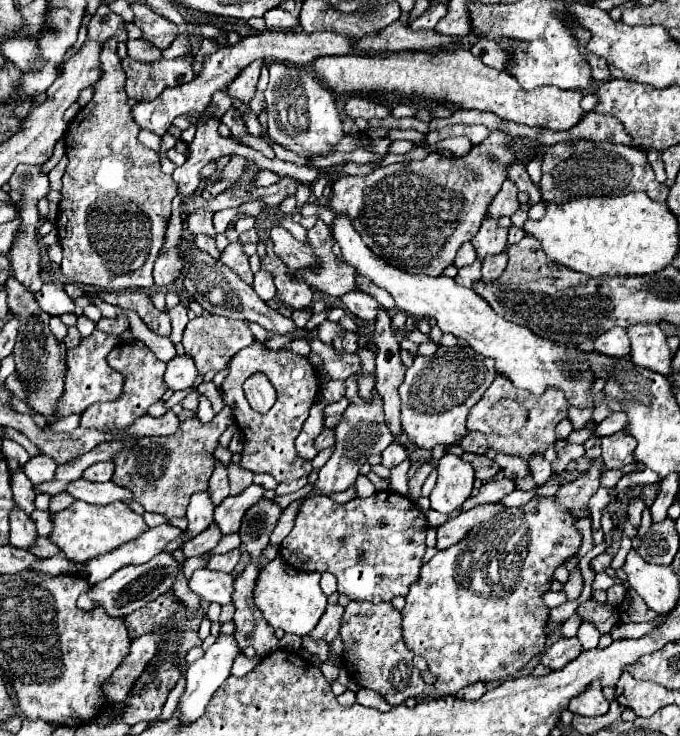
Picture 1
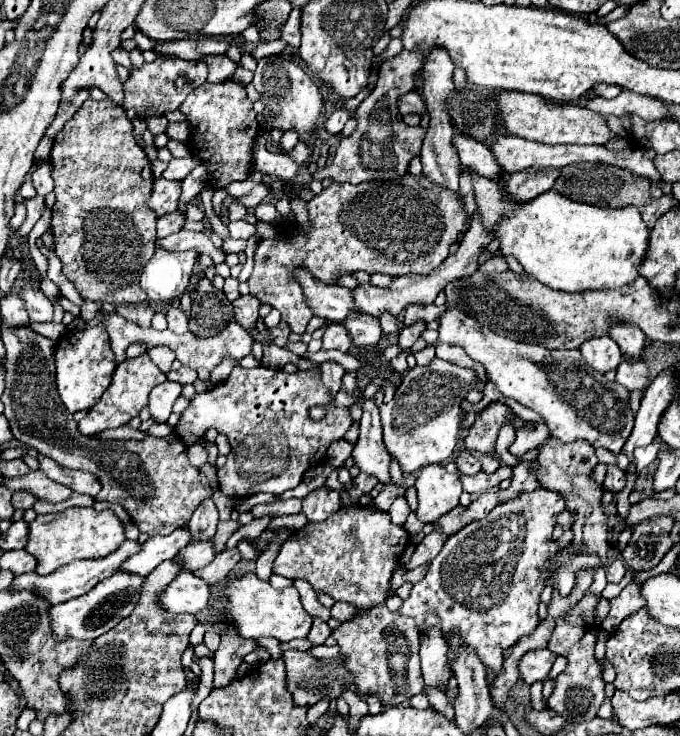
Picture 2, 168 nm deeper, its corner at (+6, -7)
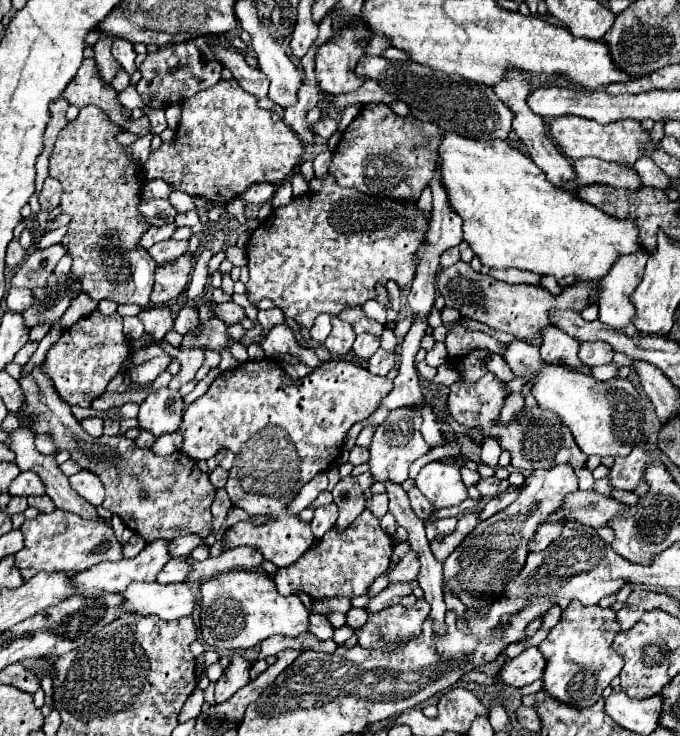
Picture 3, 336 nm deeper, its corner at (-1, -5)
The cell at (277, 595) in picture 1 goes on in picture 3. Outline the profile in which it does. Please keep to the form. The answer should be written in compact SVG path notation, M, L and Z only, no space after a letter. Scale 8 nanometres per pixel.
M228 571L200 587L202 611L200 611L200 633L202 641L216 651L244 651L266 637L288 635L298 637L308 631L310 611L298 595L280 595L274 581L262 571Z

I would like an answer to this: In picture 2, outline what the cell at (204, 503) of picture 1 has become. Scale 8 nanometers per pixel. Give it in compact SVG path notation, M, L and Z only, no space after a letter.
M177 529L167 537L159 537L159 539L147 539L141 545L141 551L131 555L131 559L127 559L127 563L123 563L123 567L119 567L121 573L133 573L139 577L147 577L159 563L173 559L181 547L185 547L189 543L189 529Z

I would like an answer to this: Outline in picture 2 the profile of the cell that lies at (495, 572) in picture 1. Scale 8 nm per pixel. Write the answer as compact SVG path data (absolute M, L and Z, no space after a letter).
M539 487L539 489L531 491L531 493L523 493L523 495L519 495L517 499L513 499L513 501L509 501L509 503L503 503L503 505L493 507L493 511L491 511L485 519L475 521L475 523L469 523L467 527L463 527L461 531L457 531L455 535L451 535L451 537L445 541L441 553L431 561L431 567L429 567L427 575L425 575L425 577L423 577L423 579L413 587L409 599L403 601L401 613L403 613L403 615L411 615L411 617L417 621L417 625L421 627L423 621L425 621L425 613L433 611L433 613L441 619L441 627L443 627L445 635L447 635L447 631L453 629L453 627L455 627L457 631L461 631L461 633L463 633L463 643L465 643L463 647L475 649L477 655L481 657L483 665L485 665L487 669L499 673L499 671L501 671L501 665L503 665L503 651L509 649L511 645L515 645L523 635L533 633L535 627L537 627L537 623L539 623L539 617L537 617L537 605L539 605L539 593L541 593L541 589L545 587L545 585L539 581L539 577L541 577L541 569L539 569L539 565L543 565L551 555L555 555L557 543L549 541L549 537L551 537L551 533L553 533L553 527L555 527L557 515L559 515L563 509L565 509L565 499L563 499L563 495L555 495L555 491L547 491L545 487Z

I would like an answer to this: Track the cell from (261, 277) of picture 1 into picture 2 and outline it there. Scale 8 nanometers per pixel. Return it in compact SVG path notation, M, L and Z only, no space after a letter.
M243 295L233 303L233 319L245 329L255 327L257 311L259 311L259 301L251 295Z

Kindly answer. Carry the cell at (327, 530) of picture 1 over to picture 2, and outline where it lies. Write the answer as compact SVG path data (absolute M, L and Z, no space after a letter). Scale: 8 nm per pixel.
M341 507L323 523L307 523L283 545L273 563L273 573L311 583L315 593L327 593L335 601L347 601L361 609L385 601L393 569L409 543L409 533L391 523L389 513L369 507Z

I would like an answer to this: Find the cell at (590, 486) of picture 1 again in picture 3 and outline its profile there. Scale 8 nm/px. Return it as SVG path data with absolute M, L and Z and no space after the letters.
M548 521L548 523L542 523L538 527L538 531L536 531L536 537L530 541L528 549L530 551L544 551L562 533L564 525L566 525L566 521L556 521L556 523Z

